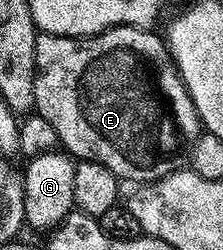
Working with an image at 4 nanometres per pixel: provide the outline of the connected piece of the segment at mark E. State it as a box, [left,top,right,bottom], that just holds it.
[34,25,200,183]

